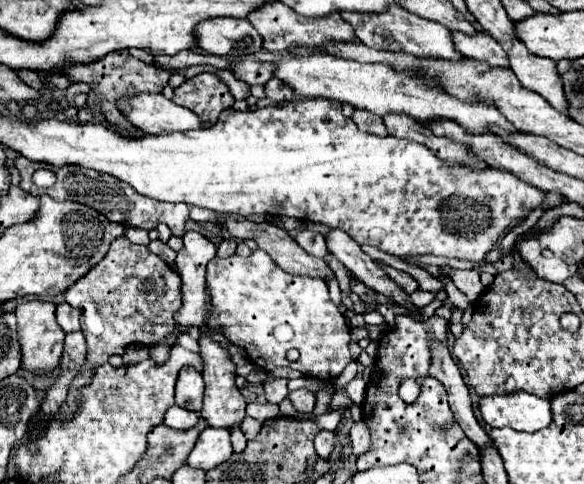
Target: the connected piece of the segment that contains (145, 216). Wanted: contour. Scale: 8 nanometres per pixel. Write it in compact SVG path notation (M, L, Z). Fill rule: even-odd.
M20 157L16 161L16 169L22 175L20 187L30 195L50 195L54 201L76 201L76 203L88 205L88 207L96 209L98 213L102 213L112 223L120 223L124 227L138 227L138 229L150 231L150 229L156 229L158 223L166 223L170 227L172 235L182 237L186 233L184 223L188 221L188 213L190 213L188 205L184 205L184 203L164 203L164 201L156 201L156 199L138 195L128 183L122 183L122 181L110 177L110 175L102 175L102 173L96 173L96 171L90 171L90 169L78 167L78 165L58 167L58 171L52 171L56 175L54 187L42 189L42 187L36 187L32 183L32 173L36 169L44 169L42 163L34 163L34 161L28 161L26 157Z

